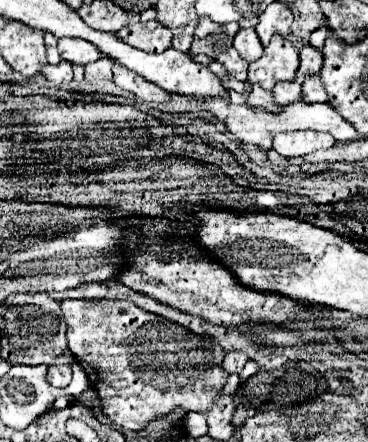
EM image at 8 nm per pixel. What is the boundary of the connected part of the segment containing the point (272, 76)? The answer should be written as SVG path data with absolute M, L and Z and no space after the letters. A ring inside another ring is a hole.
M282 34L272 36L270 44L264 48L264 54L250 62L248 82L256 82L266 90L280 80L294 80L298 70L298 48Z

